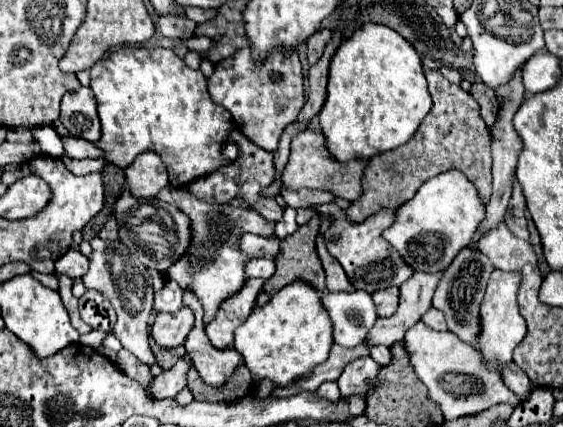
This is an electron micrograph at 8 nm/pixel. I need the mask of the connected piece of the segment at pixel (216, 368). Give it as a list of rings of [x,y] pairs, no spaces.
[[[183,292],[183,304],[195,312],[195,326],[185,342],[187,354],[191,356],[193,366],[203,378],[203,382],[213,388],[221,388],[235,374],[237,366],[243,364],[243,358],[239,358],[237,350],[233,348],[217,350],[215,346],[211,346],[203,328],[203,308],[199,300],[193,296],[193,292]]]

